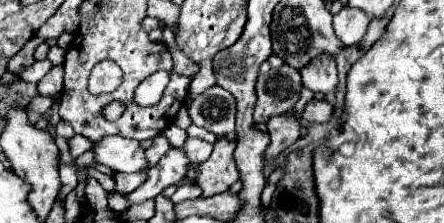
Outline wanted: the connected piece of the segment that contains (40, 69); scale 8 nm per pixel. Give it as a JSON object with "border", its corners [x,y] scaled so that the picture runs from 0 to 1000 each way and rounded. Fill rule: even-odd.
{"border":[[[101,265],[101,274],[79,274],[70,300],[52,309],[47,327],[38,327],[38,345],[47,345],[52,363],[83,372],[110,309],[115,309],[115,274],[110,274],[110,265]]]}

